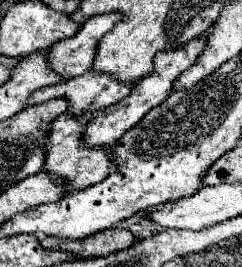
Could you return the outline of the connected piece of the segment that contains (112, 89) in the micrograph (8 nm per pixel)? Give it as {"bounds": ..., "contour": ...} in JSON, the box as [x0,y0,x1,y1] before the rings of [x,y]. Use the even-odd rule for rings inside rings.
{"bounds":[29,69,135,119],"contour":[[[91,69],[79,77],[35,91],[35,95],[31,95],[29,99],[29,105],[37,105],[53,97],[65,97],[69,101],[69,111],[73,115],[91,119],[93,111],[125,99],[131,93],[133,85],[135,83],[123,83],[115,79],[115,75],[107,75]]]}

